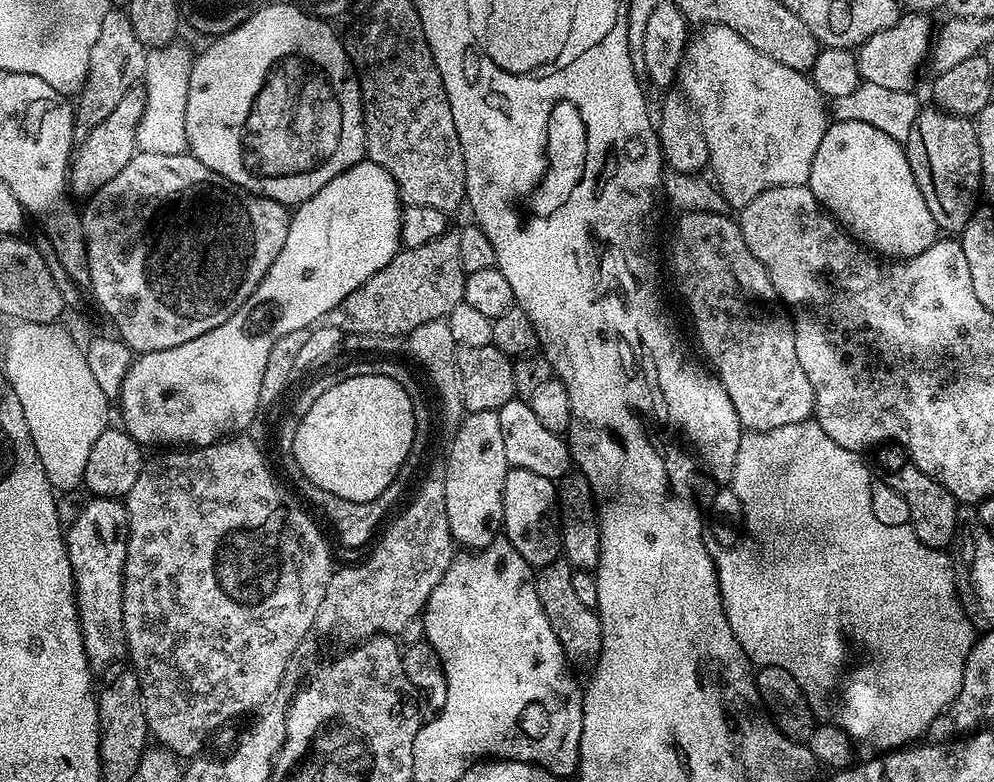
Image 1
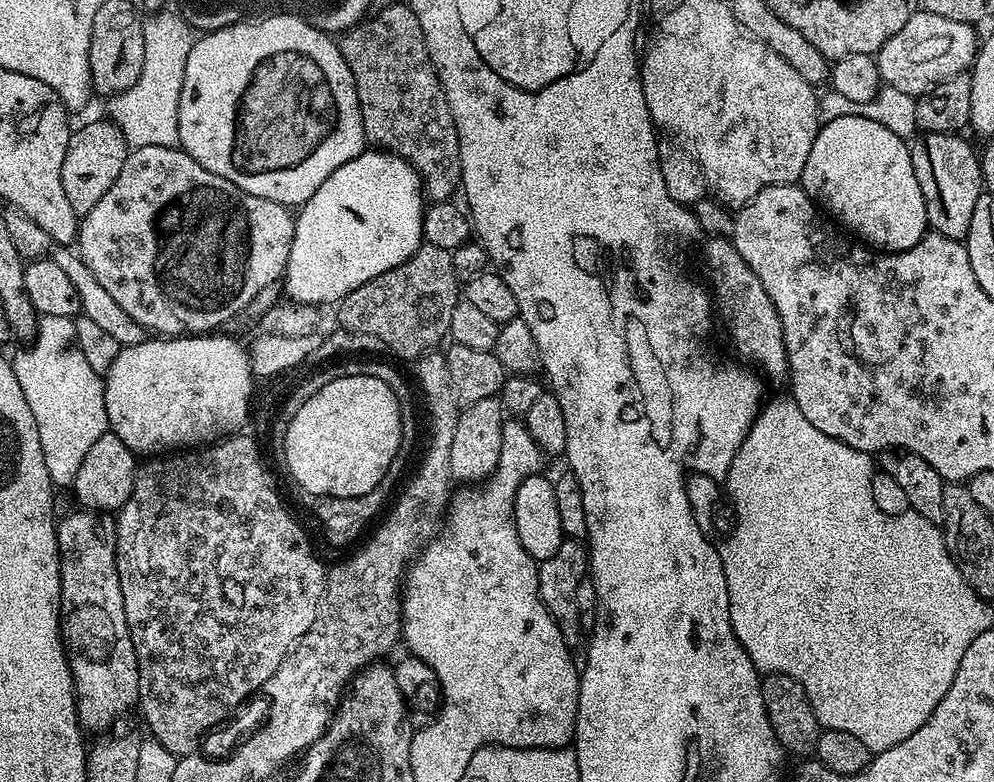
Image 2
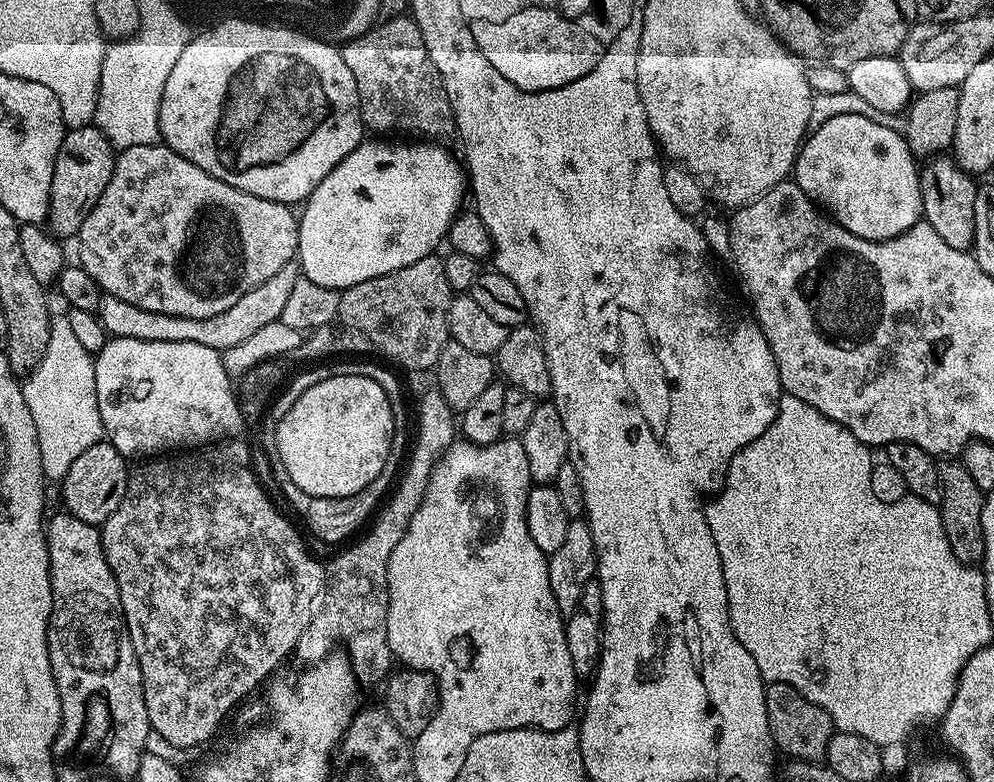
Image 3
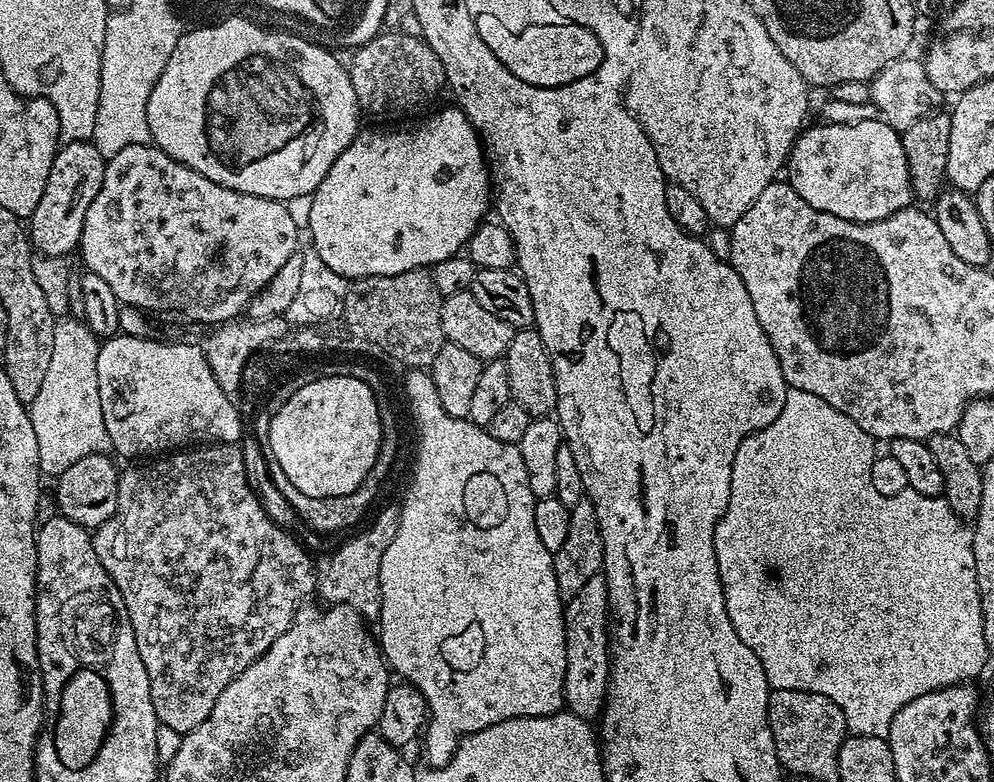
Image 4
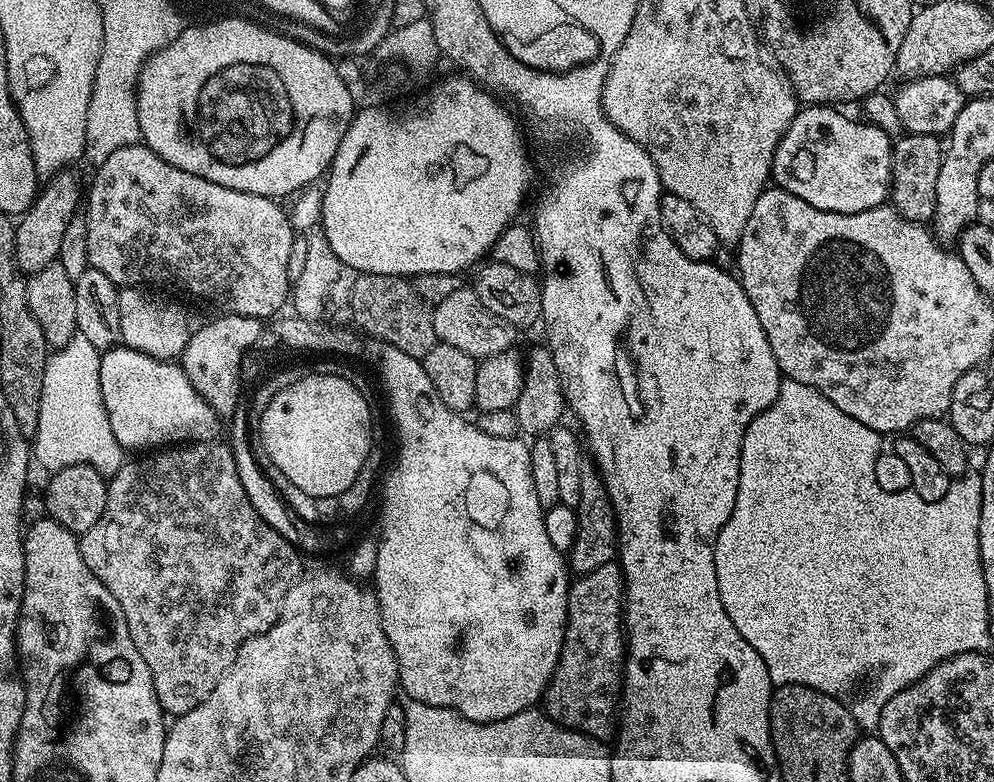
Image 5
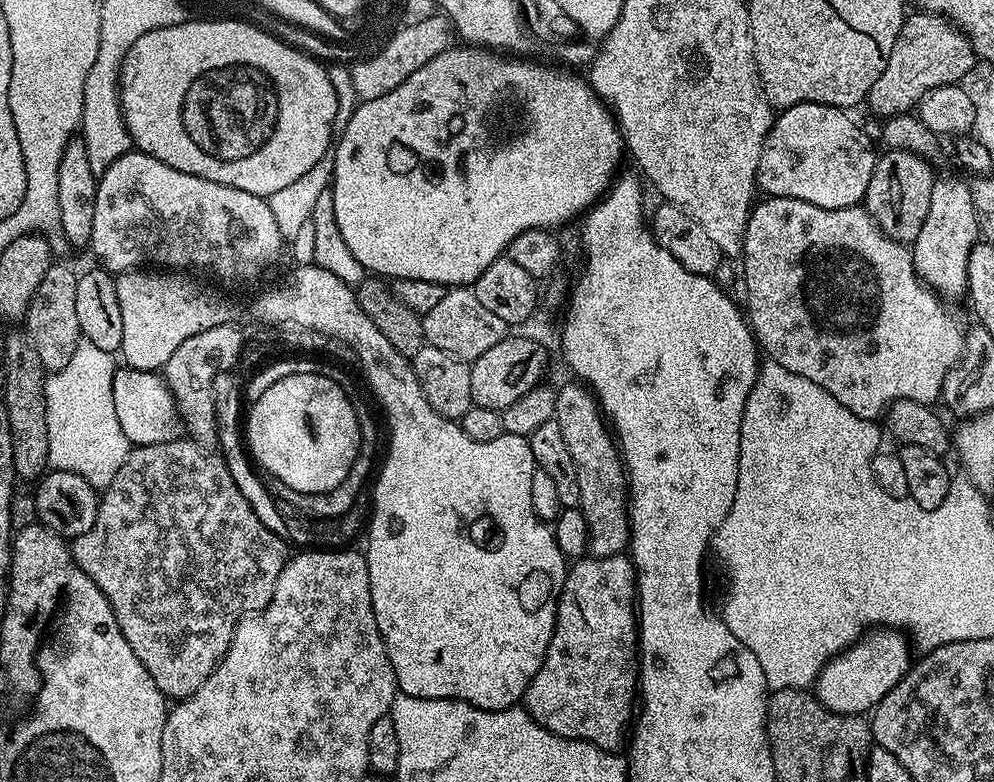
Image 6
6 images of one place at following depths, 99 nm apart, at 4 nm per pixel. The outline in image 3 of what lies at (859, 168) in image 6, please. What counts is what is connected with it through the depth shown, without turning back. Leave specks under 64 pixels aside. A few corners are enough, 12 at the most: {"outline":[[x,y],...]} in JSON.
{"outline":[[840,112],[809,131],[794,182],[850,234],[921,223],[907,140]]}

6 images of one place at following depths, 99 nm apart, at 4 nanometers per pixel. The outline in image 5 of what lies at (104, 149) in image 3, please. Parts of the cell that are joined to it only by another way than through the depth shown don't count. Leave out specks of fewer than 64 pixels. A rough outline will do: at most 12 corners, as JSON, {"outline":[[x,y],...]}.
{"outline":[[65,170],[39,189],[16,224],[16,264],[57,263],[82,184]]}

